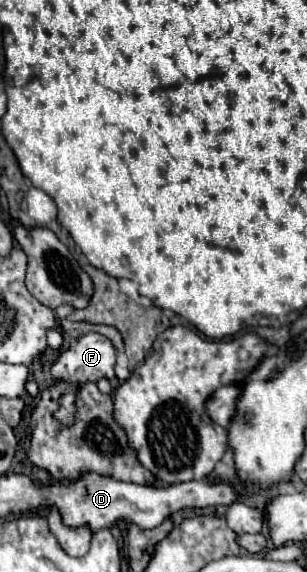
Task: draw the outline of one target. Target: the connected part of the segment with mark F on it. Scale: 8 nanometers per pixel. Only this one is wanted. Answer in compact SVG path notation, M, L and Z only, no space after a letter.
M88 332L76 338L62 354L56 352L56 360L50 368L54 382L60 382L60 364L66 376L78 384L98 382L100 378L108 378L110 382L116 380L116 348L98 332Z

